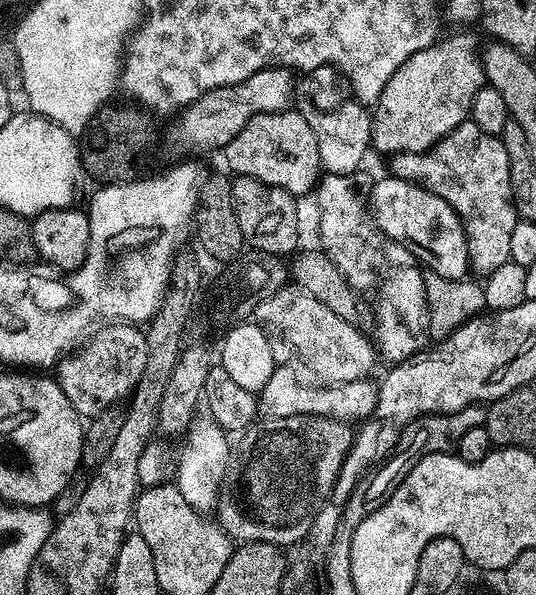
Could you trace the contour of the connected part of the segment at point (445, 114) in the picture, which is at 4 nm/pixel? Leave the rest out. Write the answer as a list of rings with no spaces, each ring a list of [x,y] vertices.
[[[430,47],[421,49],[389,77],[389,85],[381,89],[381,97],[373,104],[371,117],[371,142],[374,150],[379,150],[386,157],[394,157],[410,151],[427,151],[435,143],[441,141],[457,125],[468,122],[471,113],[472,84],[460,83],[456,85],[445,75],[443,63],[433,59],[433,51]]]

